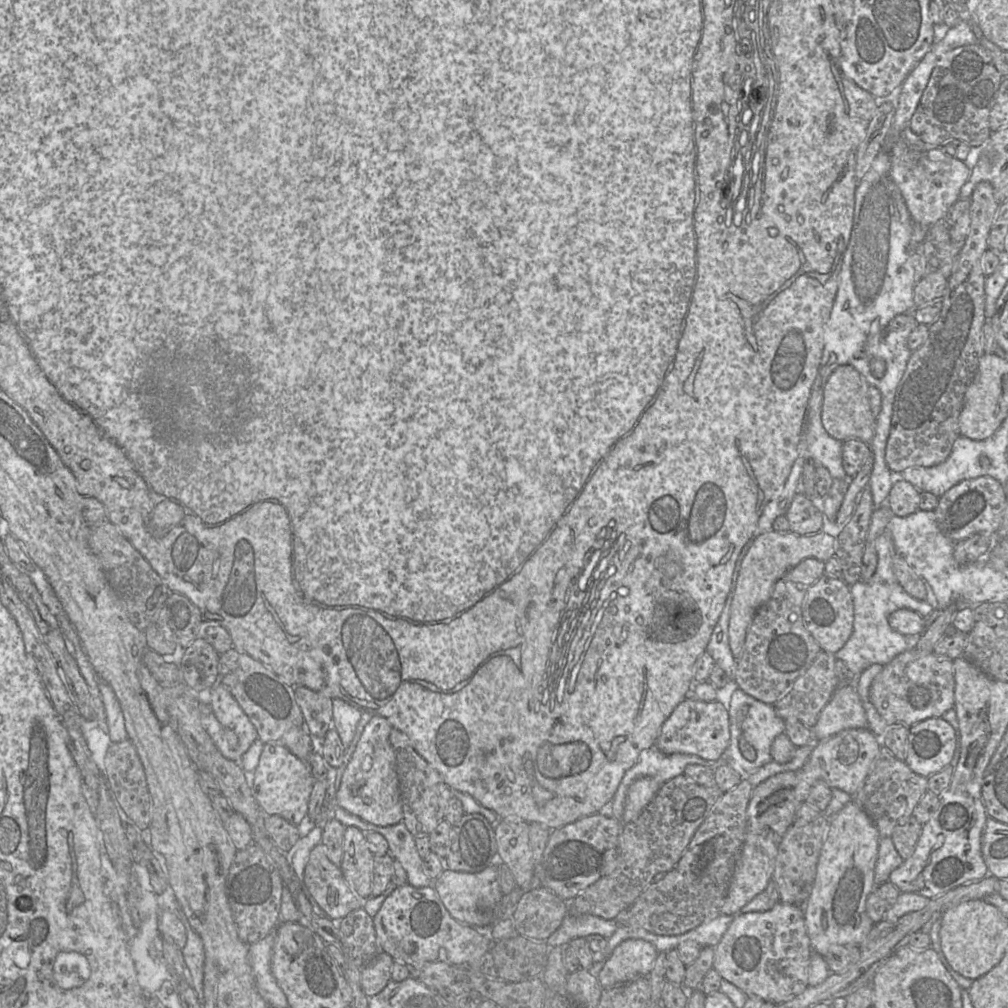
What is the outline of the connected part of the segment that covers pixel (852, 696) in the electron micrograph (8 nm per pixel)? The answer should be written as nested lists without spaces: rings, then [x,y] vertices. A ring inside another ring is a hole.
[[[840,682],[812,727],[816,741],[846,729],[868,728],[866,713],[854,682]]]

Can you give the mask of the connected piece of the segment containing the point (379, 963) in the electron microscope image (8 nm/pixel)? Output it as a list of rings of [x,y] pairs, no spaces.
[[[379,951],[377,955],[361,969],[360,985],[367,997],[379,993],[391,980],[394,959],[387,953]]]

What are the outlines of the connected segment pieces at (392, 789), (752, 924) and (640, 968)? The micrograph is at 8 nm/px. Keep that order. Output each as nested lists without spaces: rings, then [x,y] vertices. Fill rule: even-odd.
[[[362,711],[354,736],[358,742],[344,769],[333,803],[329,803],[377,826],[391,826],[403,820],[396,756],[389,742],[391,729],[384,717]]]
[[[780,901],[770,910],[743,913],[734,918],[715,947],[713,969],[747,997],[757,996],[778,1005],[808,987],[811,953],[803,909]]]
[[[627,939],[621,942],[598,972],[599,984],[603,989],[608,989],[647,977],[658,953],[652,943],[642,939]]]

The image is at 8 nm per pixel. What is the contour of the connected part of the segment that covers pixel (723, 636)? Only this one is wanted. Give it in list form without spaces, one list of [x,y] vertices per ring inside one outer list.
[[[732,581],[732,586],[727,596],[723,611],[712,632],[706,651],[713,657],[715,664],[719,665],[730,680],[734,679],[734,666],[736,658],[733,656],[728,639],[730,606],[734,596],[736,582]]]

